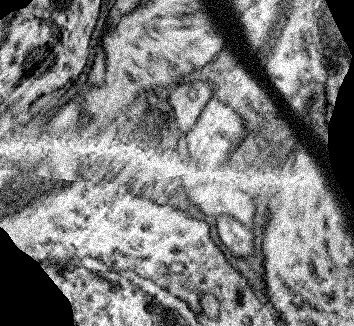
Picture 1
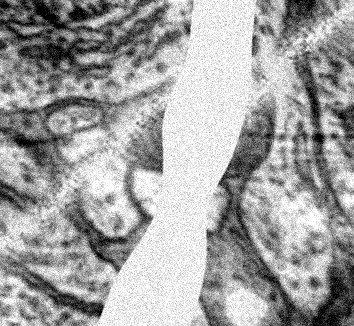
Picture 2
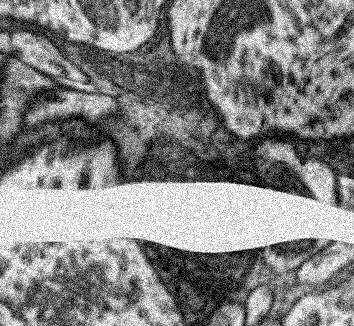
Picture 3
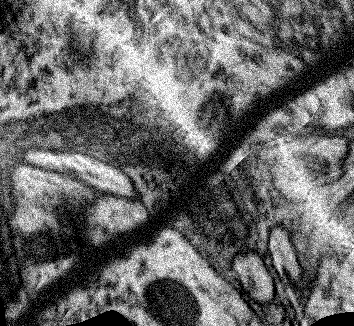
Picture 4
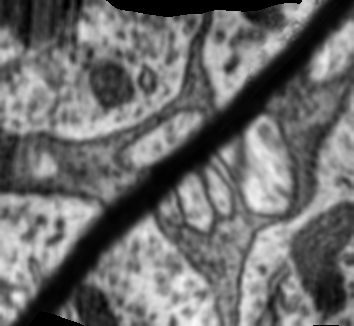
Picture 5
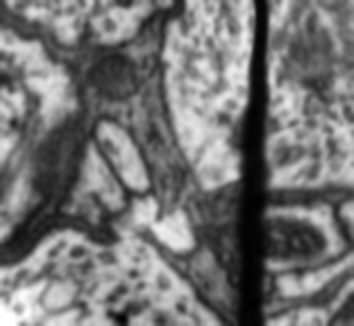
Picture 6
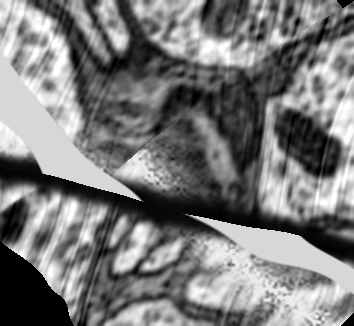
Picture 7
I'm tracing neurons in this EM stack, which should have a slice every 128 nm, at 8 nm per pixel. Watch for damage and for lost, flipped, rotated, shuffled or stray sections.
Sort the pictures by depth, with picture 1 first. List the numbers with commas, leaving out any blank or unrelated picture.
1, 2, 5, 7, 3, 4, 6

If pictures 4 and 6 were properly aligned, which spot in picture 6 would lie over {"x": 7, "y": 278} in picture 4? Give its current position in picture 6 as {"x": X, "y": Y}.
{"x": 0, "y": 222}

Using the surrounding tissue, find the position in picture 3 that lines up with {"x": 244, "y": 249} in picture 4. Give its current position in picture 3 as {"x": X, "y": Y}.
{"x": 227, "y": 325}

